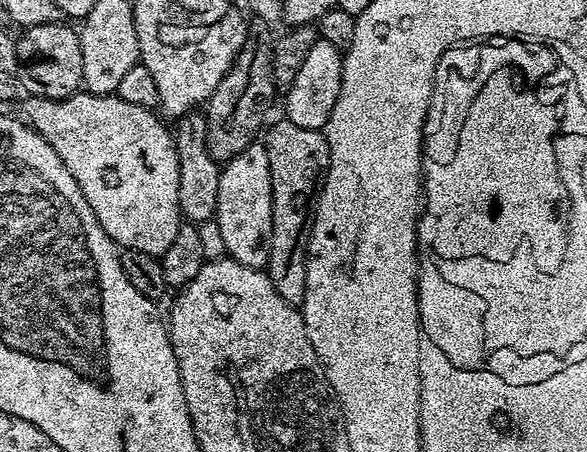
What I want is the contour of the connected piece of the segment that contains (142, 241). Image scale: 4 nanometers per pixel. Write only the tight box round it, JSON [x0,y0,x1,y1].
[23,89,182,257]

